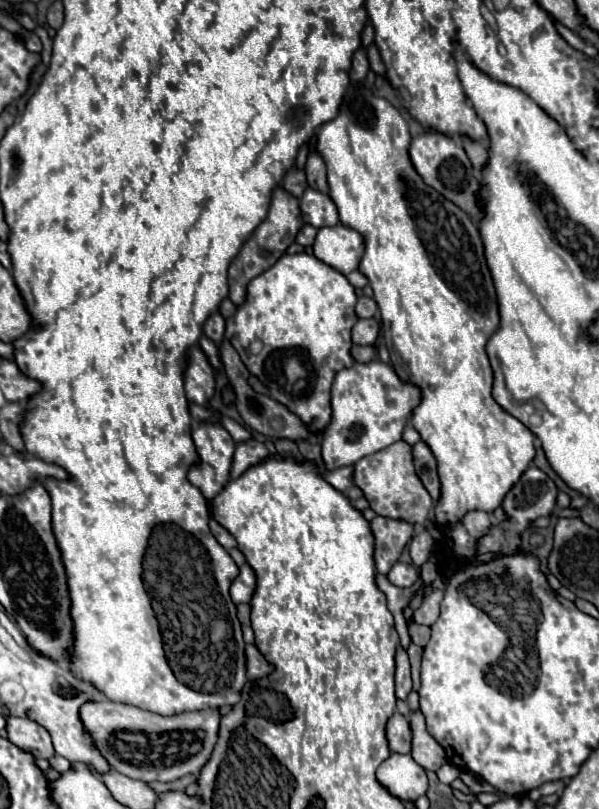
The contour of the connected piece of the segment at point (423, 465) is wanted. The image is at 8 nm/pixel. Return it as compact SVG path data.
M419 441L417 445L413 445L413 459L415 459L415 469L419 479L423 481L425 489L429 491L429 495L433 497L433 501L437 503L441 497L441 483L437 477L437 467L435 467L435 457L431 453L431 449Z

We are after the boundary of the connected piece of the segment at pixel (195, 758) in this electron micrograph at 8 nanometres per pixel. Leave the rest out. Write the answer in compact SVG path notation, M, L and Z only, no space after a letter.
M107 699L85 703L81 707L81 721L115 771L147 783L175 781L185 775L199 773L213 751L219 731L217 709L161 717L131 705L111 703Z

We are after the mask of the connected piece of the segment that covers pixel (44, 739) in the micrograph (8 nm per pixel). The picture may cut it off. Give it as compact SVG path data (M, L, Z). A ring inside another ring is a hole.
M9 717L7 719L7 733L9 741L17 747L31 751L37 759L51 759L55 757L55 749L49 737L49 731L41 725L37 725L29 717Z

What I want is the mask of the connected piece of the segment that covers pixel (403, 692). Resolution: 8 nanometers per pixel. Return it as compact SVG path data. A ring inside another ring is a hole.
M401 647L397 649L395 661L397 661L397 671L395 671L395 695L397 695L397 699L405 701L407 695L411 693L411 673L409 673L407 653L405 653Z

